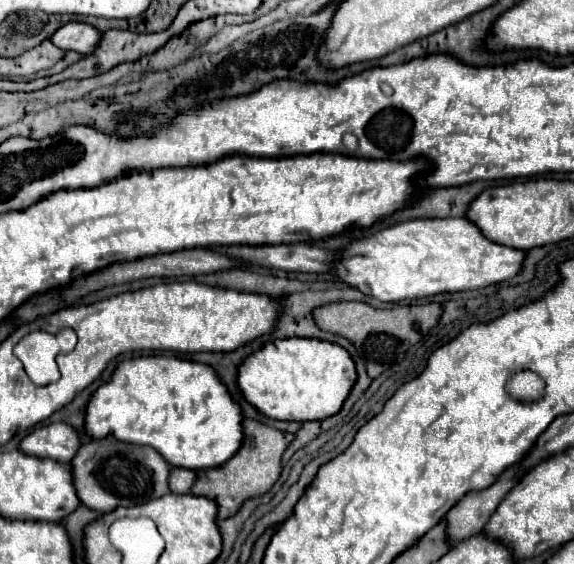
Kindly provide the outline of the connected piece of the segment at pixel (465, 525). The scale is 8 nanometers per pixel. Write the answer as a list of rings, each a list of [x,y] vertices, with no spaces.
[[[513,465],[505,473],[501,473],[491,487],[465,495],[457,503],[457,507],[453,507],[447,513],[449,539],[453,539],[453,543],[449,545],[455,547],[457,543],[481,533],[491,513],[497,509],[497,505],[503,501],[503,497],[511,491],[511,487],[517,481],[519,481],[519,473],[517,473],[517,465]]]

